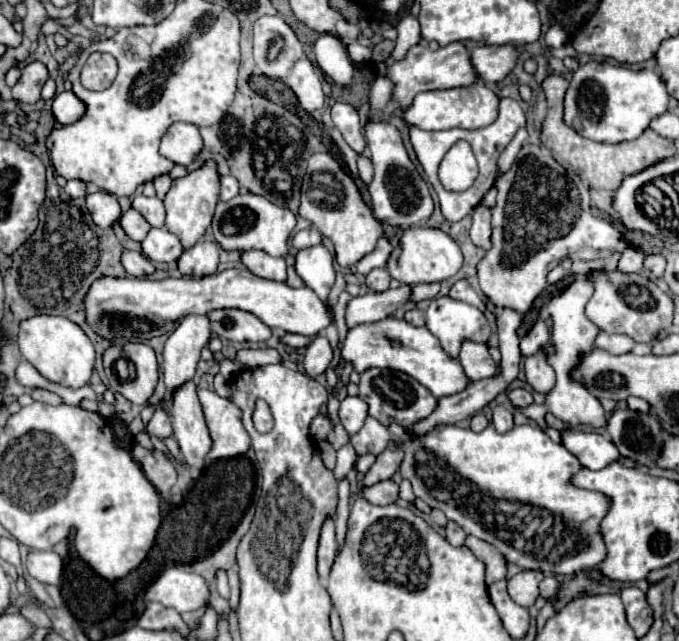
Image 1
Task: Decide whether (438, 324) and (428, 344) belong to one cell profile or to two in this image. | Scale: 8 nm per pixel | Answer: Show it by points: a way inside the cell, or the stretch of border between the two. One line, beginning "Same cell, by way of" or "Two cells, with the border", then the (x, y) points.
Two cells, with the border (426, 327), (431, 334), (434, 334), (439, 339), (443, 350), (447, 354), (455, 358), (458, 357)

